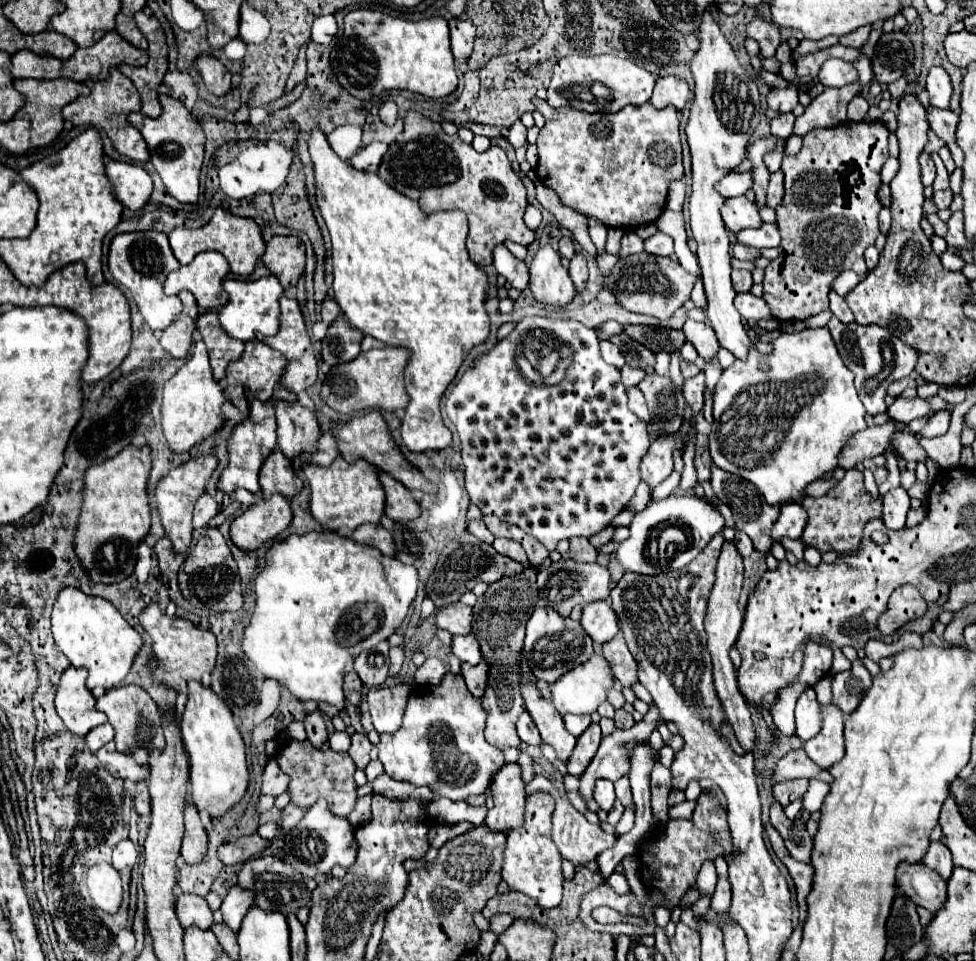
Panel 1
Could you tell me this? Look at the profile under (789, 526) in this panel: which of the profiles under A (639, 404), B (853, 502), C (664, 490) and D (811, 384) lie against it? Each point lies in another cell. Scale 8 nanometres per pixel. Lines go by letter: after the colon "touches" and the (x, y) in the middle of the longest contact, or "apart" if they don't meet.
A: apart
B: touches (806, 518)
C: apart
D: touches (790, 502)

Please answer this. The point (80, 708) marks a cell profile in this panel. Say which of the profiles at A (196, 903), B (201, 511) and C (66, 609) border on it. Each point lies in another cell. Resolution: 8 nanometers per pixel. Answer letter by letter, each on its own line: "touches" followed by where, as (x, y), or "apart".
A: apart
B: apart
C: touches (87, 675)

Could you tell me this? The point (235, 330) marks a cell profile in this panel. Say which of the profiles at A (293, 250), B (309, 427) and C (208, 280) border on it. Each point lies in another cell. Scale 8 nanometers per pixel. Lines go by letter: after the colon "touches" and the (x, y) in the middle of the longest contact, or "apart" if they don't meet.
A: touches (277, 280)
B: apart
C: touches (227, 292)

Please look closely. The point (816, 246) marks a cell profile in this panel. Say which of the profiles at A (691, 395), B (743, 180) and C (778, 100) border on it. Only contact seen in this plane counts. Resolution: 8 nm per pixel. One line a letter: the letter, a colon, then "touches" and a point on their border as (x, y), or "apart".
A: apart
B: apart
C: apart

